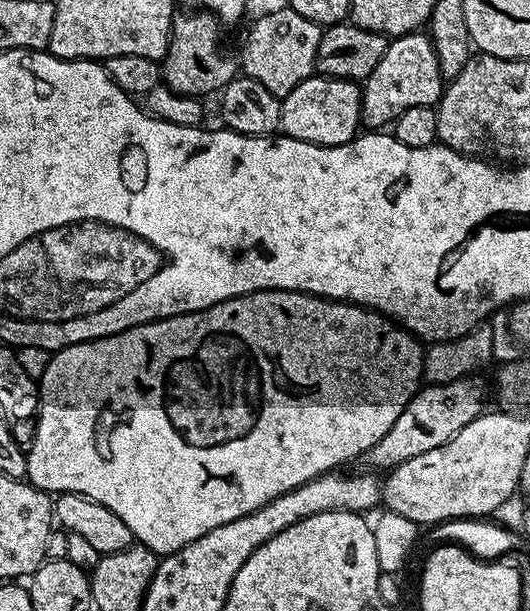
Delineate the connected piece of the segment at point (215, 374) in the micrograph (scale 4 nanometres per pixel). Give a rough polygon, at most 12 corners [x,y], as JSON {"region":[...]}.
{"region":[[255,291],[54,352],[26,482],[160,557],[373,449],[378,311]]}

